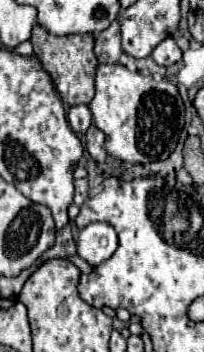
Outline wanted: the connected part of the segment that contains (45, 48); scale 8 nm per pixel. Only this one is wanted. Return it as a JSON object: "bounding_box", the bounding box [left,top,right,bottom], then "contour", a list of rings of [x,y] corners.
{"bounding_box":[31,25,99,105],"contour":[[[35,25],[31,33],[31,43],[33,43],[35,55],[43,63],[45,71],[51,75],[61,99],[67,105],[81,105],[81,103],[87,105],[95,95],[95,69],[99,65],[93,53],[93,35],[83,33],[83,35],[57,37],[45,31],[41,25]]]}

